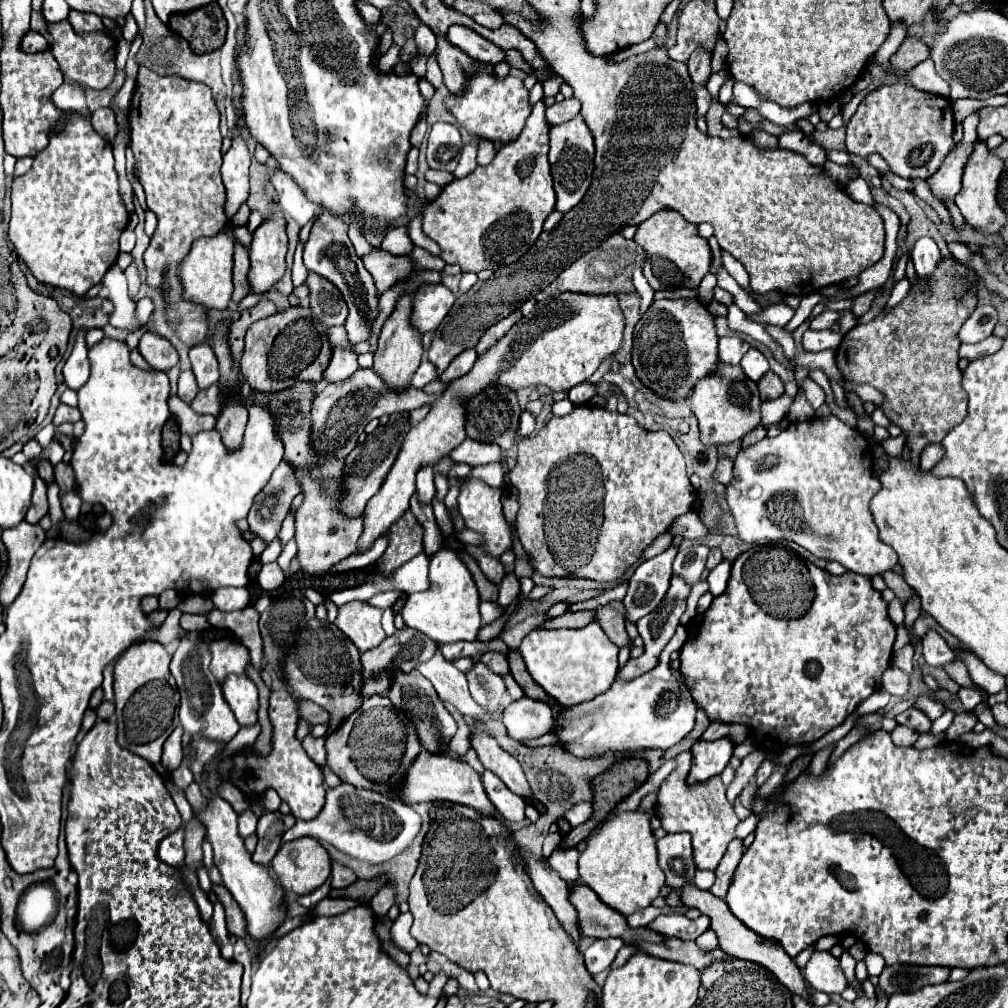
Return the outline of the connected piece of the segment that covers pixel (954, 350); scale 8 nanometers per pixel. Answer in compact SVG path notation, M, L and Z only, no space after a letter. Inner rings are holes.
M954 256L940 258L938 270L930 280L932 282L920 282L916 276L916 282L910 286L906 298L898 306L892 310L882 310L866 324L856 324L842 338L842 344L836 350L836 366L846 382L870 384L882 392L884 402L880 404L880 410L906 434L906 444L910 448L914 466L920 466L920 454L928 444L942 442L942 438L966 418L968 396L960 386L962 372L958 368L958 330L974 312L980 286L978 274L966 264L958 262Z

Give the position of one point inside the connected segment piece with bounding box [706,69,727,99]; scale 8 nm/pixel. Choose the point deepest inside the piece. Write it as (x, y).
(716, 80)

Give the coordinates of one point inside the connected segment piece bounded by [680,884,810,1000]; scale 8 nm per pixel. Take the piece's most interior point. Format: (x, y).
(734, 938)

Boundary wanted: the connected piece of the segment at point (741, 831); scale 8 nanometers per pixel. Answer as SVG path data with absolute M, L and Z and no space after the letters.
M748 816L746 820L742 820L738 826L736 826L736 838L740 838L740 840L744 840L752 830L754 830L754 826L756 826L758 822L757 816Z

